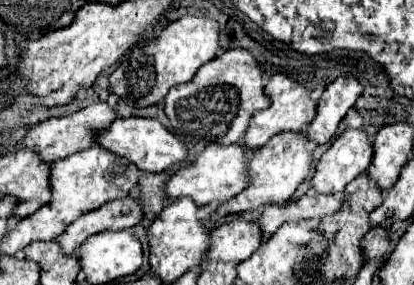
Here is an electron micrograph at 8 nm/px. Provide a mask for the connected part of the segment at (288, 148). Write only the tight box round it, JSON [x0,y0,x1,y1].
[212,133,312,219]

